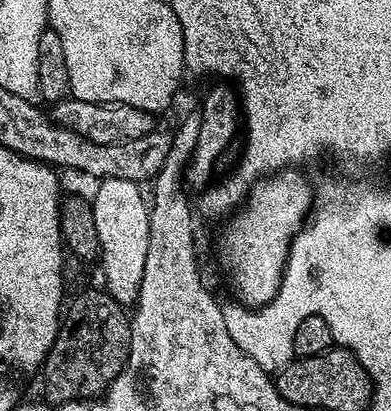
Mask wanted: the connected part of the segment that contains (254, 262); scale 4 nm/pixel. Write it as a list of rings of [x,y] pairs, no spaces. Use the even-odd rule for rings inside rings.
[[[291,167],[257,179],[249,187],[242,207],[227,217],[228,225],[220,236],[220,264],[228,275],[228,284],[236,291],[235,299],[250,308],[268,304],[280,289],[288,248],[314,207],[314,192],[312,196],[312,188],[300,172]]]

